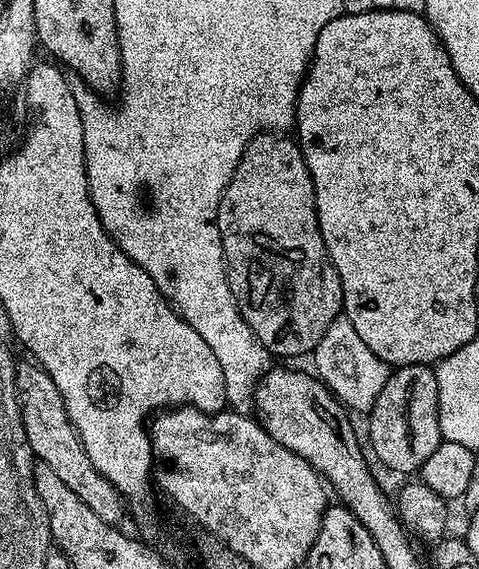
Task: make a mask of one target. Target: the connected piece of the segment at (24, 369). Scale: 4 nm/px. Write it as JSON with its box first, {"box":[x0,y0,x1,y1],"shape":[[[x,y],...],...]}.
{"box":[16,362,126,525],"shape":[[[35,362],[17,363],[16,397],[20,403],[22,426],[26,430],[26,442],[30,446],[33,457],[39,463],[50,466],[98,518],[107,524],[119,525],[120,519],[126,516],[126,501],[120,491],[106,477],[94,470],[94,462],[90,462],[90,454],[82,446],[70,418],[66,414],[66,406],[62,402],[62,394],[58,394],[58,386],[54,386],[54,378]]]}

